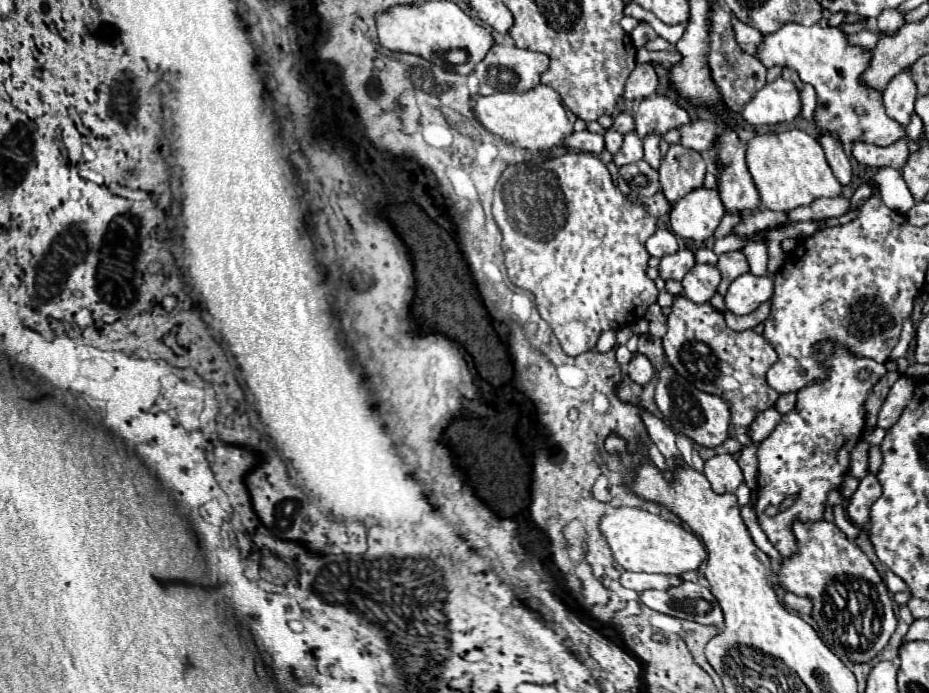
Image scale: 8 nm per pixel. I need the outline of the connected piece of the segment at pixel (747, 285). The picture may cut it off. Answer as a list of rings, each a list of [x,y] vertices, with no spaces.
[[[751,273],[735,279],[725,295],[725,305],[735,315],[747,315],[773,295],[771,277],[755,277]]]

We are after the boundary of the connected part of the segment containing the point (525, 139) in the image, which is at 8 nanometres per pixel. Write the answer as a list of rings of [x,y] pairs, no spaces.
[[[539,85],[537,89],[523,95],[495,93],[489,97],[479,97],[475,101],[475,109],[483,127],[495,135],[501,135],[511,145],[531,153],[549,153],[553,147],[563,145],[565,139],[573,133],[573,123],[577,121],[573,111],[561,101],[559,93],[547,85]]]

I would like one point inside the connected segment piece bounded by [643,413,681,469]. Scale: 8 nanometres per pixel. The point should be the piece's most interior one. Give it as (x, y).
(662, 435)

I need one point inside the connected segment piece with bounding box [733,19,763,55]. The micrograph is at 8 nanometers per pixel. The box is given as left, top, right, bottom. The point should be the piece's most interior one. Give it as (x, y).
(749, 40)

